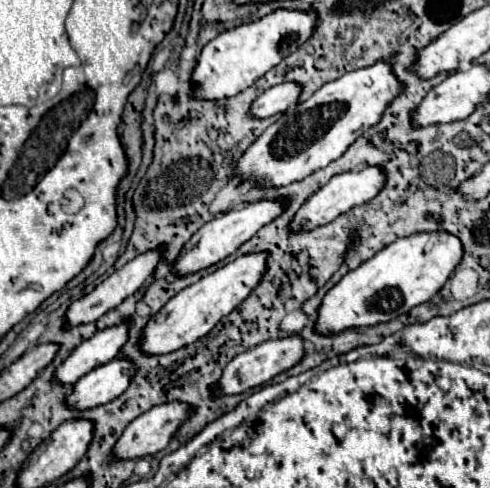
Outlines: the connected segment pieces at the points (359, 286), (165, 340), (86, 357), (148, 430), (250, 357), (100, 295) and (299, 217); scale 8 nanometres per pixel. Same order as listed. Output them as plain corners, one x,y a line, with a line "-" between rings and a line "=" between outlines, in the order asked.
416,232
414,236
398,238
362,266
348,272
324,296
316,330
320,334
342,332
346,328
390,322
406,314
414,306
428,302
446,284
448,276
462,262
462,254
462,242
450,232
=
268,252
242,254
216,272
202,276
196,284
180,290
154,318
150,318
142,336
142,350
146,354
168,354
206,336
222,316
230,314
238,304
242,304
262,282
262,276
266,274
266,262
=
122,322
104,330
98,330
92,338
84,340
56,370
56,378
62,384
74,384
84,374
94,370
96,366
102,366
118,356
118,352
124,348
128,340
130,324
=
170,402
170,404
160,404
150,408
148,412
144,412
142,416
138,416
134,422
128,424
128,428
124,430
124,434
120,436
120,440
114,446
114,456
130,460
130,458
140,458
140,456
148,456
148,454
156,454
160,450
164,450
172,436
178,432
178,428
194,414
192,406
186,402
=
290,334
290,336
284,336
284,338
276,338
276,340
266,340
266,342
258,344
256,348
238,354
226,366
222,380
214,388
214,394
216,396
220,396
220,394
240,394
240,392
246,392
254,386
262,386
268,380
272,380
276,374
286,372
292,366
296,366
304,358
304,354
306,354
306,346
304,346
304,340
298,334
=
158,246
158,248
150,250
150,252
144,252
144,254
136,256
134,260
130,260
128,264
124,264
120,270
116,270
114,274
110,274
110,276
108,276
102,284
98,284
90,294
86,294
84,298
76,300
76,302
68,308
68,312
66,312
68,326
78,326
78,324
94,322
94,320
98,320
102,314
106,314
108,310
112,310
112,308
116,308
118,304
122,304
124,298
128,298
128,296
132,296
134,292
138,292
138,290
144,286
144,282
146,282
148,278
152,278
152,274
154,274
158,262
162,260
162,254
164,254
164,246
=
364,166
360,172
342,172
338,176
334,176
326,186
322,186
316,194
312,194
306,204
296,212
290,228
292,230
312,230
318,228
322,224
332,222
336,216
348,212
350,208
358,206
358,204
366,204
370,202
386,184
386,174
380,166

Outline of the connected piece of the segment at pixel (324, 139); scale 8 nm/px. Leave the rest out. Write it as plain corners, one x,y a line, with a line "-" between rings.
378,60
372,66
352,70
342,78
324,84
312,98
292,106
278,122
266,128
266,132
238,160
236,174
242,174
244,180
252,180
260,186
274,188
306,178
342,156
356,138
378,124
382,112
386,112
390,100
402,94
402,88
404,84
396,78
388,60

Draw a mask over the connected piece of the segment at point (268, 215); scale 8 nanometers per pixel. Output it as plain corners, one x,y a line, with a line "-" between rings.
280,196
276,200
258,200
258,202
248,202
242,208
232,208
228,212
224,212
222,216
216,216
214,220
210,220
208,224
204,224
182,248
178,260
176,260
176,276
186,276
192,272
198,272
202,268
212,266
212,262
220,262
226,256
234,254
246,240
250,240
262,226
270,224
272,220
276,220
284,210
288,208
288,198

